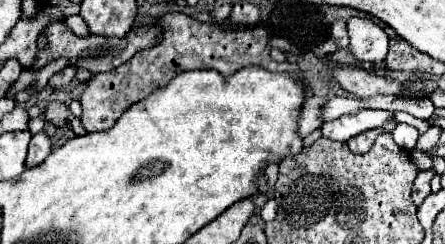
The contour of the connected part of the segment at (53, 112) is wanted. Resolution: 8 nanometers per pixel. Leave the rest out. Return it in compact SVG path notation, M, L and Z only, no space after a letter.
M49 102L49 106L45 108L43 114L45 114L47 122L51 122L59 128L69 122L69 108L63 102Z

